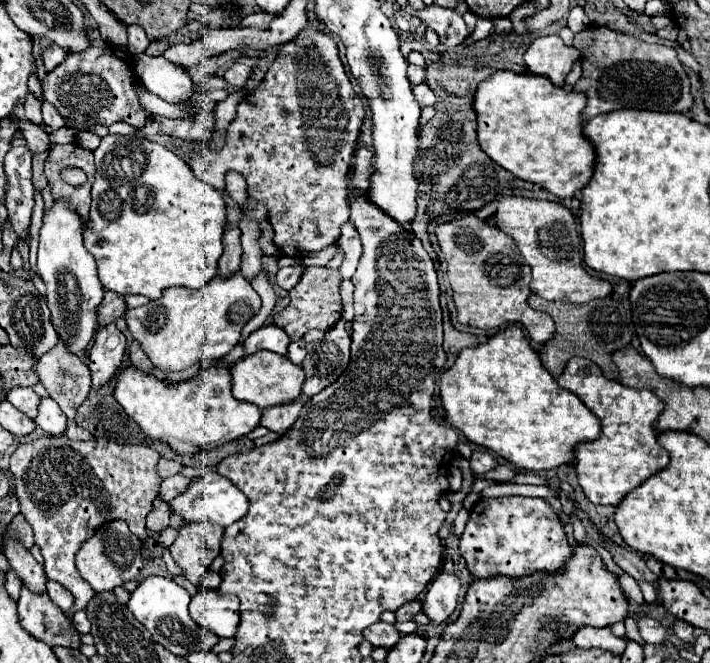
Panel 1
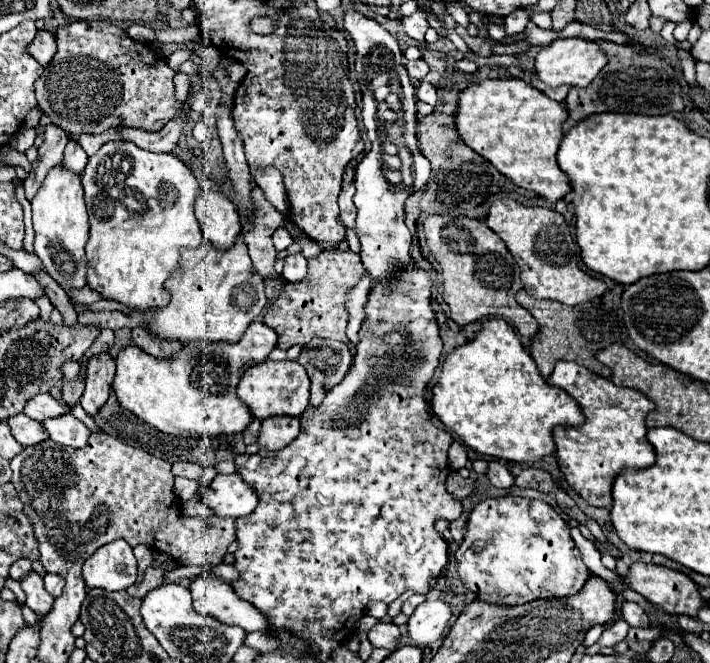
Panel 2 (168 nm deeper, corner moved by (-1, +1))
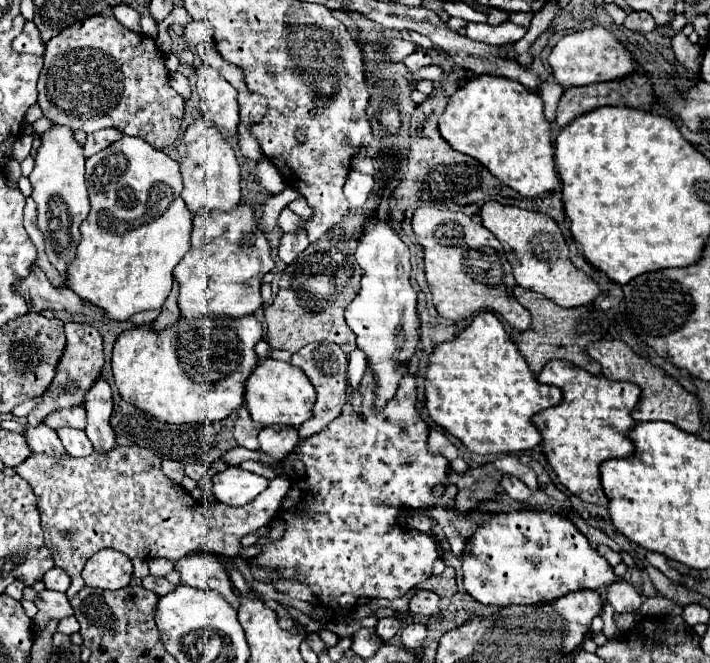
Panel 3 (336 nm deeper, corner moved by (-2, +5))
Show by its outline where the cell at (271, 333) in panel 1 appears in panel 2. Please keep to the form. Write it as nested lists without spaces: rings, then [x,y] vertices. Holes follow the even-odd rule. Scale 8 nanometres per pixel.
[[[252,322],[236,344],[186,342],[172,358],[158,360],[138,346],[126,346],[116,356],[116,378],[112,388],[120,406],[172,436],[220,436],[242,432],[252,414],[236,396],[242,374],[268,358],[278,336],[262,322]]]

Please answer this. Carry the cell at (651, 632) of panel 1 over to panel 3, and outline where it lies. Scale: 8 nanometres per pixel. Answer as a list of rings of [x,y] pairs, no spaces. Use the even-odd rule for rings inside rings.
[[[625,580],[615,582],[607,588],[607,600],[615,608],[617,614],[639,612],[641,604],[643,604],[643,596]]]

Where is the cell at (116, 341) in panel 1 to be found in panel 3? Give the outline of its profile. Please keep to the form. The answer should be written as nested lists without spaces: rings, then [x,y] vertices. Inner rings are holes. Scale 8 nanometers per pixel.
[[[99,376],[85,398],[85,410],[87,410],[87,438],[93,442],[93,448],[103,452],[111,450],[115,446],[115,434],[109,426],[109,416],[113,410],[111,400],[111,388],[103,376]]]

